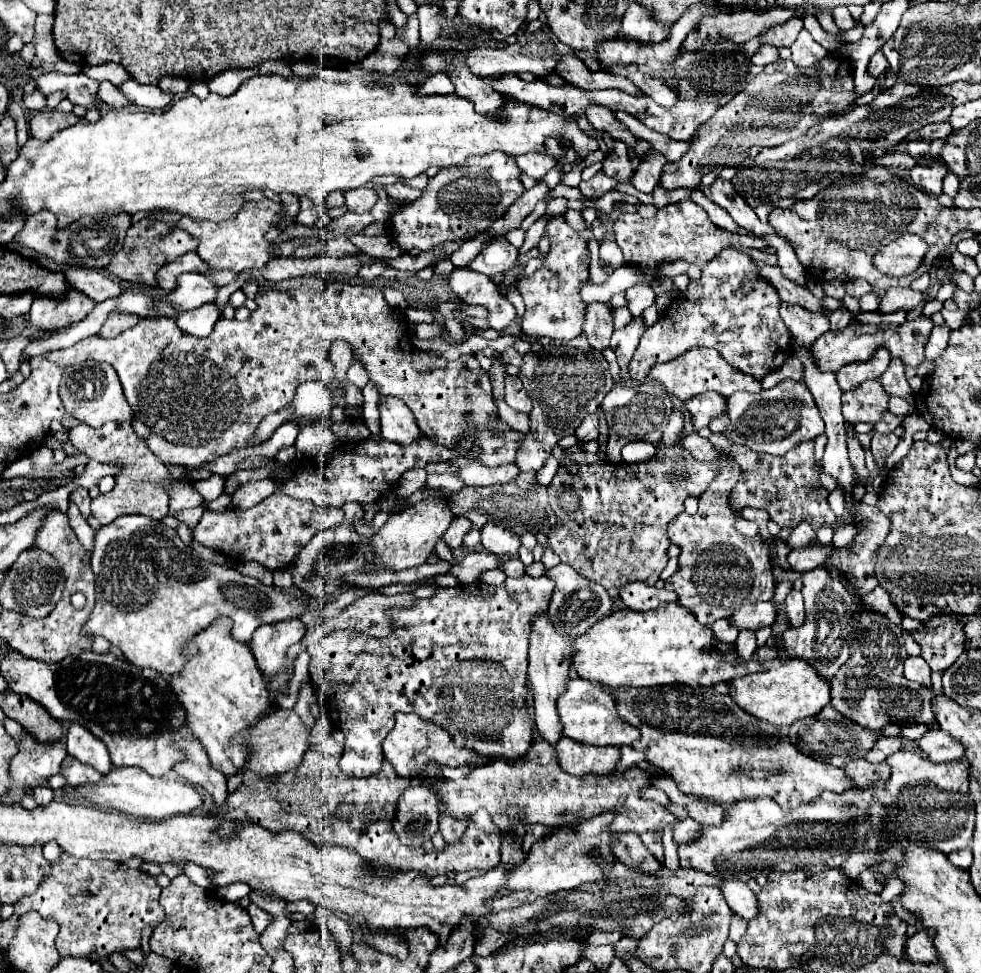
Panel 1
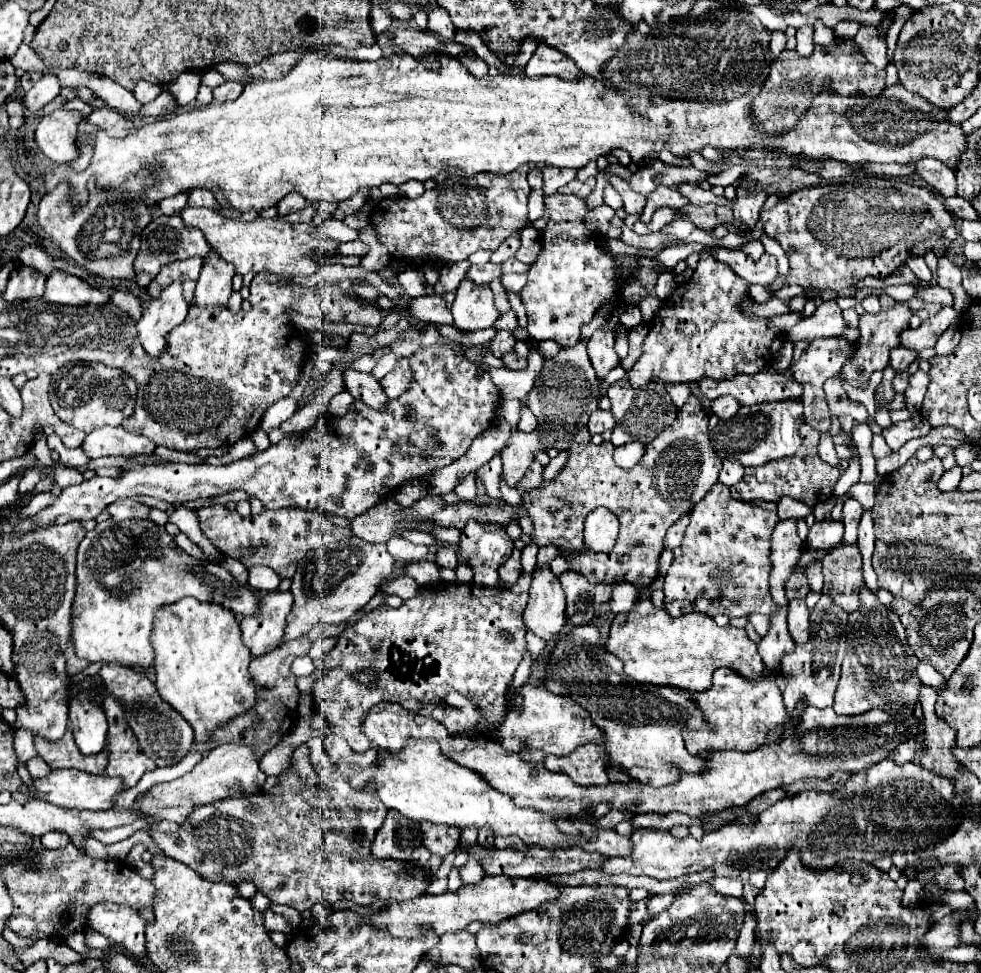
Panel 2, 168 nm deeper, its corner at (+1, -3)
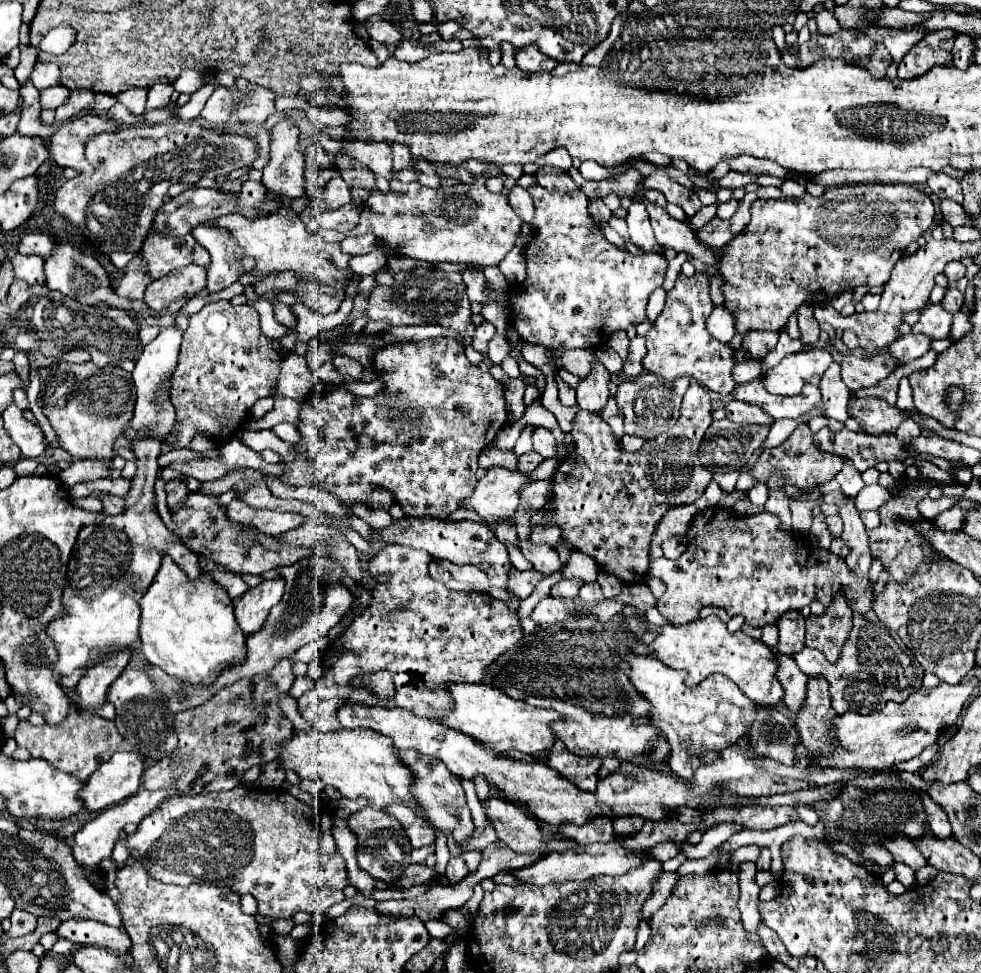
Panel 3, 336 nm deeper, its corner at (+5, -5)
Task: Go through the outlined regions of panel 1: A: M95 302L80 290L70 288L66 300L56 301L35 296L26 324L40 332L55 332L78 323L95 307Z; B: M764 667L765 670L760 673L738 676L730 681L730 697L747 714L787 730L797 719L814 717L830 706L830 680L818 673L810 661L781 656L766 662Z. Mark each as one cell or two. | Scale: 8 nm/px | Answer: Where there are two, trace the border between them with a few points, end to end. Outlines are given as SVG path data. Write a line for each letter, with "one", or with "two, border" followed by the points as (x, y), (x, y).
A: one
B: one

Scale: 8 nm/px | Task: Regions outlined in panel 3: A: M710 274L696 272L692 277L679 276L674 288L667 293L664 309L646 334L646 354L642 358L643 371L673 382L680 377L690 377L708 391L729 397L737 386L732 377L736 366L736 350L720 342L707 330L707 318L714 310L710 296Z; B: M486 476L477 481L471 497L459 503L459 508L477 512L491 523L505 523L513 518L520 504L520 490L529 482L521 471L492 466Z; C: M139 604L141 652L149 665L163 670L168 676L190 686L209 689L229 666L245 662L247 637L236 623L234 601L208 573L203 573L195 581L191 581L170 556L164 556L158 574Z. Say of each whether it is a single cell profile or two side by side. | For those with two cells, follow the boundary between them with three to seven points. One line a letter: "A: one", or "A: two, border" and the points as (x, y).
A: one
B: one
C: one

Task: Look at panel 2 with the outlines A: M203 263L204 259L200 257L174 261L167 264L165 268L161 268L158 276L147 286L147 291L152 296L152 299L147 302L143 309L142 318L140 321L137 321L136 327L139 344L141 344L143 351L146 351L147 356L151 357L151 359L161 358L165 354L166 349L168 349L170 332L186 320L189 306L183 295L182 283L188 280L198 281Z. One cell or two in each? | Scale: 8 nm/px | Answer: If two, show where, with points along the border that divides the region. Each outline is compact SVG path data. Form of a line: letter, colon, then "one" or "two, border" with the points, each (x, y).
A: two, border (181, 283), (173, 282), (159, 296), (152, 299)

